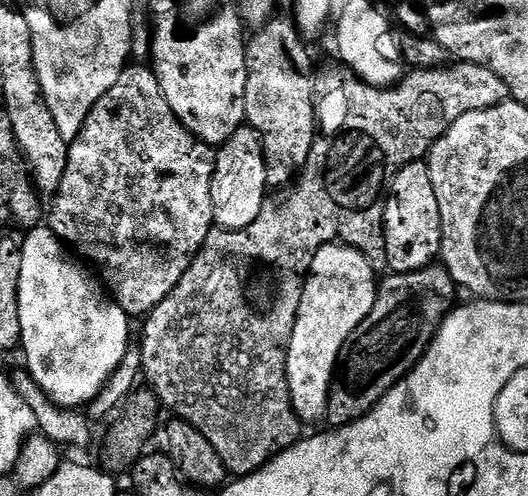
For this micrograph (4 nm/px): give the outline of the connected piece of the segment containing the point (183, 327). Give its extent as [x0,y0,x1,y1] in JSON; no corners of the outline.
[138,63,509,475]

